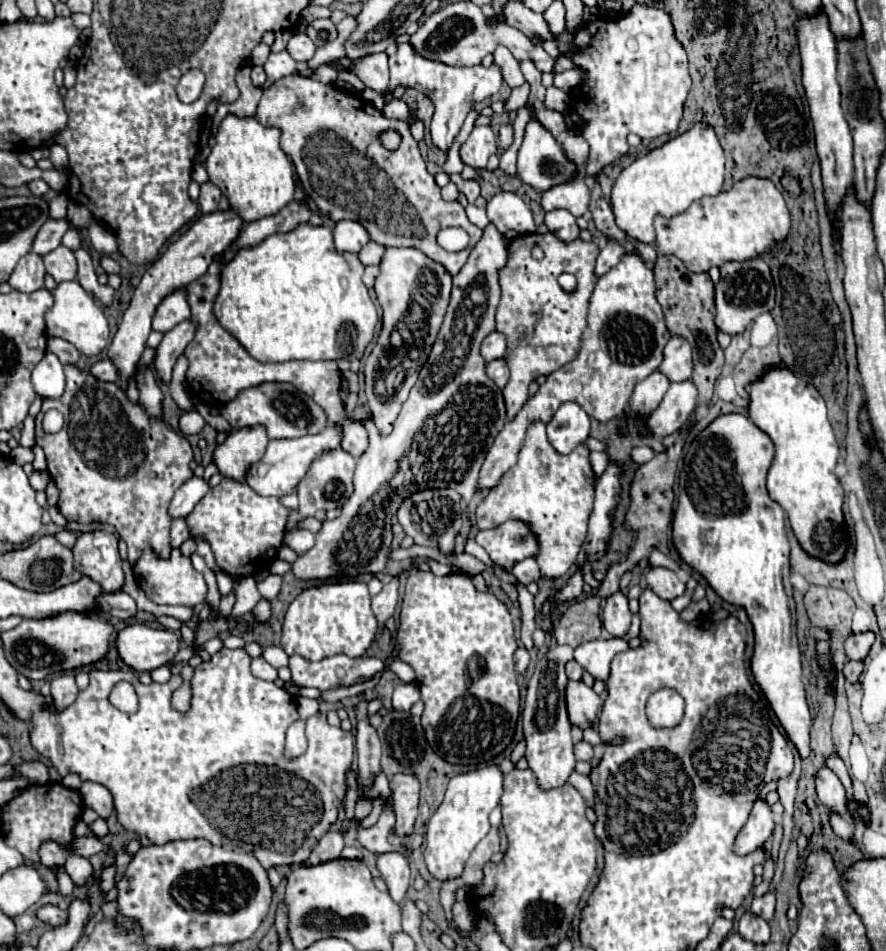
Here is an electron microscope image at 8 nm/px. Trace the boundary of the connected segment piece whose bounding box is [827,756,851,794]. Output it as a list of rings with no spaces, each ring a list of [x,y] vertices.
[[[831,756],[829,760],[827,760],[827,766],[841,778],[841,782],[843,782],[843,786],[847,788],[847,792],[851,794],[851,776],[849,776],[849,772],[847,772],[847,768],[845,768],[845,764],[843,764],[843,760],[839,758],[839,756]]]

